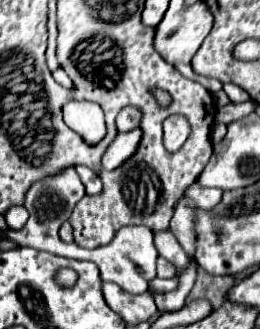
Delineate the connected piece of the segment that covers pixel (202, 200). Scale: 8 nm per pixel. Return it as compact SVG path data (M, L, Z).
M198 182L192 184L192 186L188 188L188 192L186 192L186 196L192 196L192 198L198 202L198 206L200 206L202 210L206 210L206 212L212 212L212 210L216 208L216 204L220 204L222 194L224 194L224 192L218 190L218 188L206 188L206 190L200 190Z

